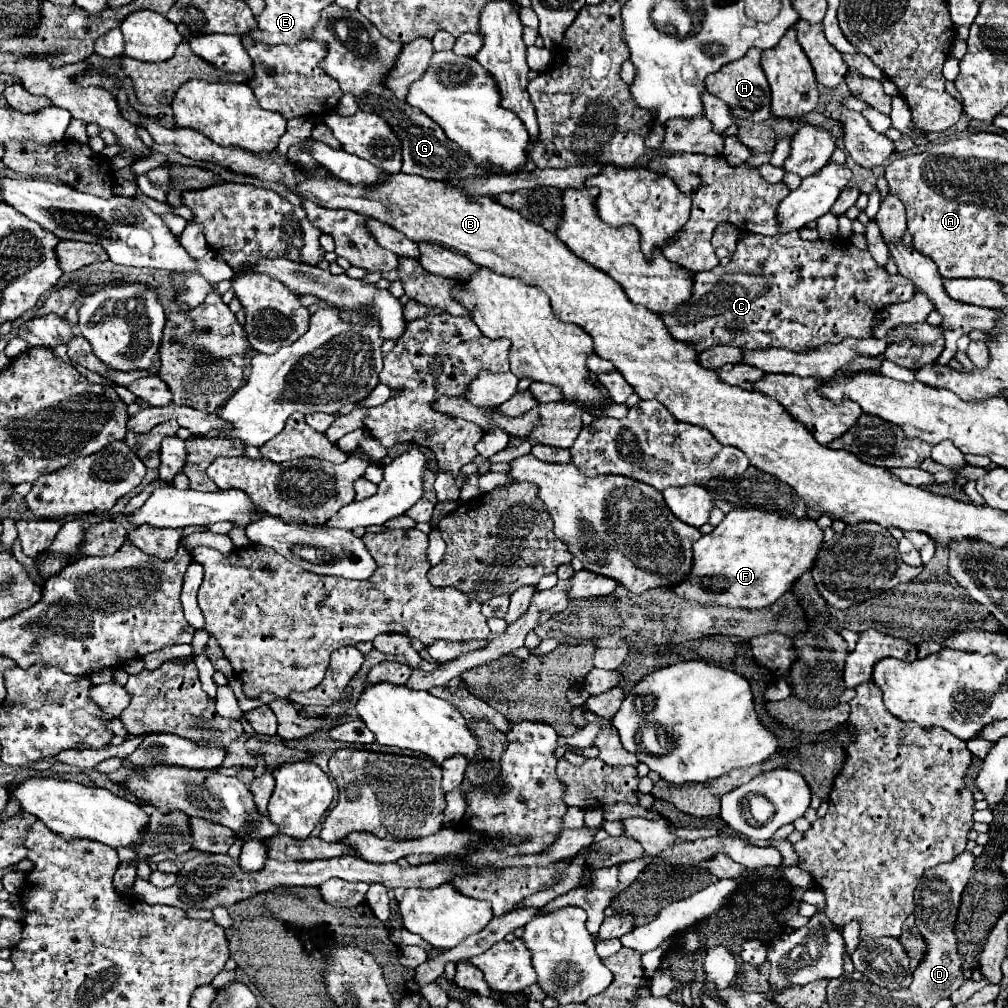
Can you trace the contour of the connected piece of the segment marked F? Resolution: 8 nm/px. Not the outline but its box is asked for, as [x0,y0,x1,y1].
[672,508,822,608]

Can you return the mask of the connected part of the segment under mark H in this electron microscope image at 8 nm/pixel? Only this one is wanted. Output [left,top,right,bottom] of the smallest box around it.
[704,48,772,122]

